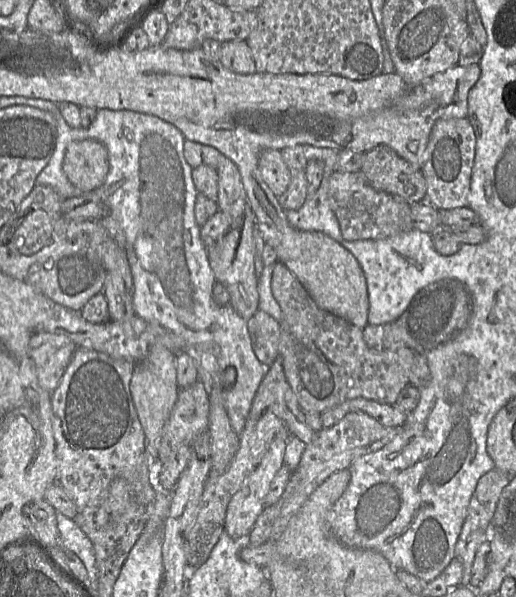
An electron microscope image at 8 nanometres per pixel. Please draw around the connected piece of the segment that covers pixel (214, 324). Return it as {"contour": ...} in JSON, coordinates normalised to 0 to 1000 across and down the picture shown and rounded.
{"contour":[[[110,173],[110,174],[114,189],[124,198],[124,201],[128,201],[130,208],[138,213],[151,214],[153,224],[165,224],[145,228],[153,231],[145,235],[149,236],[167,233],[188,235],[202,241],[209,253],[211,285],[207,290],[209,296],[205,298],[200,310],[200,313],[203,313],[200,327],[207,332],[209,345],[215,347],[213,365],[223,367],[233,375],[242,392],[244,399],[242,419],[258,467],[256,503],[262,524],[275,534],[310,544],[318,551],[329,554],[331,558],[335,558],[337,561],[345,563],[355,570],[357,581],[353,586],[355,590],[364,591],[376,601],[384,621],[384,637],[388,637],[397,645],[405,662],[424,642],[428,625],[440,615],[448,613],[455,616],[457,638],[450,647],[442,647],[432,653],[430,668],[436,685],[442,692],[446,710],[455,725],[459,729],[465,729],[473,719],[500,648],[510,637],[510,630],[514,628],[516,616],[492,591],[477,536],[473,536],[473,533],[465,529],[446,509],[430,513],[422,511],[417,508],[411,497],[411,482],[413,477],[417,476],[419,467],[405,442],[399,415],[388,399],[388,379],[382,375],[378,365],[376,350],[384,320],[372,298],[374,280],[362,271],[362,268],[357,263],[357,238],[360,235],[359,228],[341,211],[304,194],[279,191],[273,188],[262,188],[254,184],[188,183],[186,196],[178,208],[172,213],[163,214],[159,213],[155,183],[149,176],[140,173]]]}

